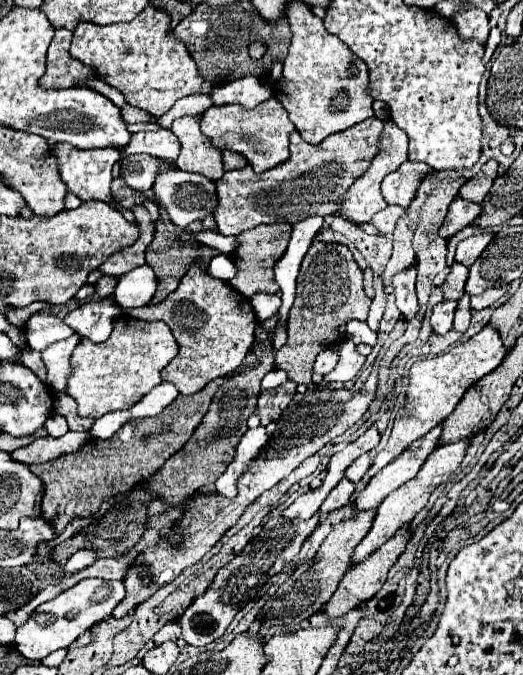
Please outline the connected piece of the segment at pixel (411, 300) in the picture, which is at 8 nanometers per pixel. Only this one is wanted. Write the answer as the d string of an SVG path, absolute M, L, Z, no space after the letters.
M416 267L398 273L394 277L394 293L396 293L396 305L402 311L406 319L414 319L420 311L420 303L416 297Z

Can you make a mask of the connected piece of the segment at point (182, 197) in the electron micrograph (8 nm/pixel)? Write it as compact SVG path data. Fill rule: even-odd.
M164 169L154 183L154 193L160 201L160 207L170 213L170 221L174 221L174 225L178 225L178 227L188 227L192 221L204 219L208 213L214 213L214 209L218 205L214 181L210 181L204 175L186 173L180 169L174 169L174 171Z

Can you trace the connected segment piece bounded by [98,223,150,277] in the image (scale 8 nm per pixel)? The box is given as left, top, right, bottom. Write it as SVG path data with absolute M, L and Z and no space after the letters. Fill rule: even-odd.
M140 223L140 239L138 239L132 247L120 249L118 253L112 253L112 257L108 257L108 259L98 267L98 271L100 271L102 275L120 277L120 275L124 275L126 271L134 269L136 265L146 263L146 261L144 261L144 251L146 251L146 245L148 245L148 241L150 241L150 233L144 233L144 229L148 229L148 223Z

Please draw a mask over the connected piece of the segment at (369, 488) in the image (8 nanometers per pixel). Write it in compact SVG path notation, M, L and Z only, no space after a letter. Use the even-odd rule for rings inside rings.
M442 423L436 425L430 433L416 439L406 449L406 453L400 453L390 465L386 465L382 471L378 471L370 479L370 483L360 491L360 495L356 497L354 511L364 511L364 509L378 507L390 491L398 489L406 481L410 481L420 471L420 467L424 465L428 455L438 447L442 429L444 429Z

